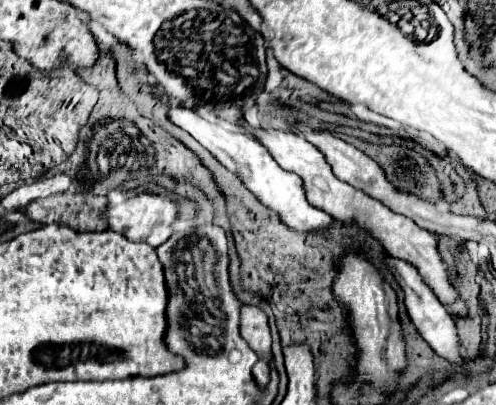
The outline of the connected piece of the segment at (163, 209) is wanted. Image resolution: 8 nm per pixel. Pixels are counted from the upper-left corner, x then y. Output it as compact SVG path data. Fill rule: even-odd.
M137 193L131 199L127 199L123 205L113 205L107 209L105 213L109 217L109 229L123 233L129 241L143 241L149 243L153 247L159 247L161 243L165 243L175 231L171 229L171 225L175 223L177 215L179 215L179 197L173 193L165 193L165 195L157 195L157 193Z

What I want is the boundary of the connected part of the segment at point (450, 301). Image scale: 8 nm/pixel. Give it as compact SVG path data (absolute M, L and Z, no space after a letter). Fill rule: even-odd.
M245 121L245 125L257 137L257 141L263 147L267 147L267 151L279 161L279 165L285 171L291 171L291 173L295 173L295 175L301 177L303 187L305 187L307 201L311 205L315 205L317 209L323 209L331 217L337 217L337 219L343 219L343 221L357 221L357 225L361 229L367 229L369 235L373 235L375 239L379 239L385 245L385 249L389 251L391 257L397 257L397 259L403 259L403 261L411 263L421 273L421 279L431 287L431 291L435 293L435 297L449 309L449 313L453 317L467 317L469 315L465 301L461 299L459 291L451 285L451 281L447 277L447 269L445 269L445 263L443 263L443 259L439 255L437 239L435 239L433 233L429 233L427 229L421 229L409 217L399 215L399 213L393 213L381 201L377 201L377 199L361 193L359 189L351 187L349 183L339 181L333 175L333 171L329 169L329 165L323 159L321 151L317 151L301 135L295 135L291 131L277 131L277 129L265 131L265 129L259 129L259 127L249 125L247 121Z

